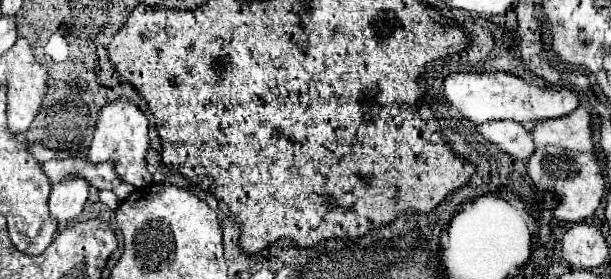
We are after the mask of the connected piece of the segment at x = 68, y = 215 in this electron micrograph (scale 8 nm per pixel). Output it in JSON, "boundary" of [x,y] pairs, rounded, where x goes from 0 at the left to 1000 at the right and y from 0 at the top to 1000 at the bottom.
{"boundary":[[[108,627],[95,656],[85,663],[85,692],[79,706],[79,742],[85,778],[98,799],[108,806],[111,792],[121,792],[144,713],[144,656],[134,634]]]}

